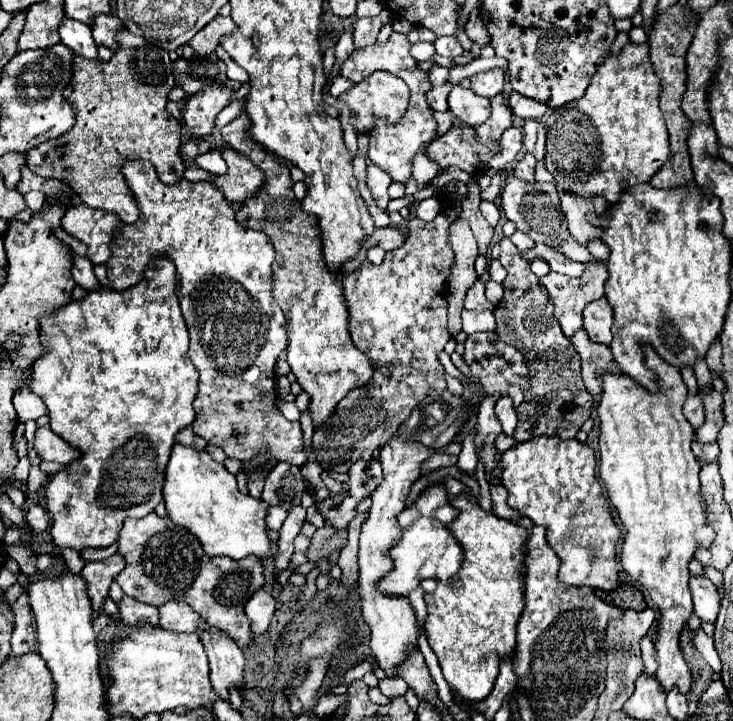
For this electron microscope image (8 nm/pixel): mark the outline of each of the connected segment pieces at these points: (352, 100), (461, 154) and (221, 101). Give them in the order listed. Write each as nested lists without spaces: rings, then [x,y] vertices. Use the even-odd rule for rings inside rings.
[[[377,71],[375,75],[369,75],[361,83],[355,83],[347,93],[339,95],[339,99],[343,99],[349,105],[351,113],[357,115],[357,119],[351,119],[355,131],[367,133],[367,131],[371,131],[375,117],[385,117],[389,121],[401,119],[401,115],[405,113],[405,107],[409,103],[409,87],[401,79],[397,79],[395,75],[385,73],[385,71]]]
[[[455,123],[447,133],[429,143],[425,155],[435,161],[441,171],[445,171],[447,167],[459,167],[473,175],[485,169],[489,159],[497,153],[501,153],[499,141],[489,147],[477,139],[477,131],[473,127],[465,123]]]
[[[209,87],[209,91],[201,91],[201,95],[189,95],[187,105],[183,109],[183,123],[193,137],[207,137],[215,129],[215,119],[219,111],[223,111],[231,97],[233,89],[227,87]]]

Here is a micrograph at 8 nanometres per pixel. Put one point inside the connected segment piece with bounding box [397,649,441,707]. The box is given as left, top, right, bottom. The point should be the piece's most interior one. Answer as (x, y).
(414, 671)

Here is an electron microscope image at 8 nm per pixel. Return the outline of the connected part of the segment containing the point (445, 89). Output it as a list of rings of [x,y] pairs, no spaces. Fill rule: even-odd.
[[[447,81],[447,83],[439,85],[439,87],[433,87],[433,89],[427,93],[427,101],[429,101],[429,105],[431,105],[433,111],[447,111],[447,95],[449,95],[449,91],[451,91],[453,87],[455,87],[455,85]]]

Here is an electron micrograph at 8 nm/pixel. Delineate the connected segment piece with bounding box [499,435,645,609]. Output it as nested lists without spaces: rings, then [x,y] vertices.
[[[539,435],[539,437],[533,437],[533,439],[525,441],[525,443],[517,443],[509,451],[501,453],[499,463],[501,463],[501,483],[509,489],[509,499],[507,499],[509,507],[513,507],[521,515],[529,517],[535,525],[547,527],[547,541],[561,559],[559,579],[563,583],[567,583],[567,585],[589,585],[589,587],[595,587],[595,589],[611,591],[611,593],[605,593],[603,599],[607,599],[609,603],[613,603],[621,609],[631,609],[631,607],[641,609],[641,607],[645,607],[645,601],[643,601],[643,597],[637,589],[633,589],[627,583],[619,585],[617,541],[621,537],[621,531],[611,517],[609,499],[605,497],[605,489],[601,487],[601,483],[595,475],[595,453],[589,445],[579,443],[577,439],[561,441],[559,437]]]

